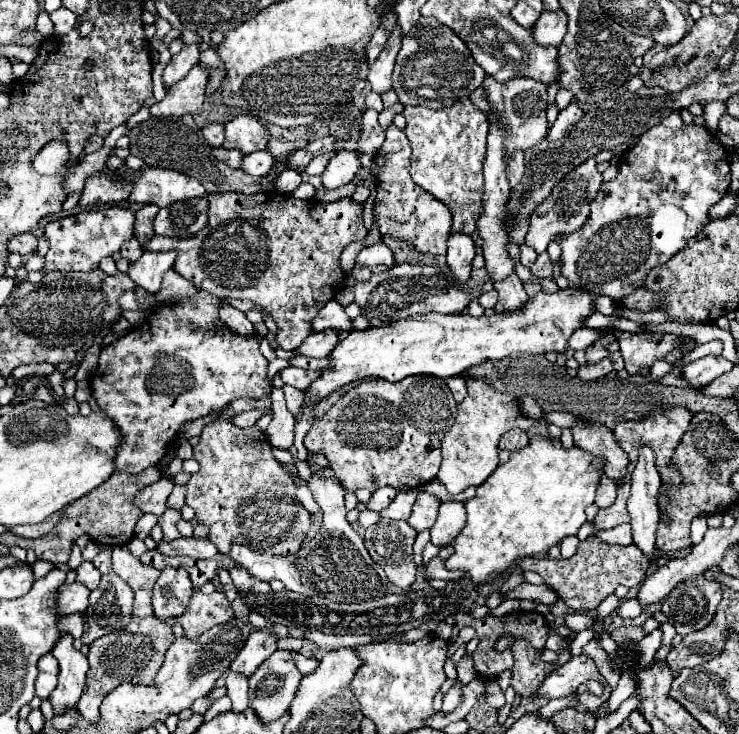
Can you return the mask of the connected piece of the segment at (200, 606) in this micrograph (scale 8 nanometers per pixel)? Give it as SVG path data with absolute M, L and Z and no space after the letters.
M223 592L209 594L193 594L189 602L189 614L179 618L183 626L185 638L199 638L205 630L213 628L215 624L223 624L233 616L231 604Z

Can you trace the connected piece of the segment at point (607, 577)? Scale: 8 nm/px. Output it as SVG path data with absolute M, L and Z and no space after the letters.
M589 536L587 540L579 542L575 556L567 560L565 558L553 560L553 558L543 556L543 558L523 558L517 564L521 570L537 572L543 578L543 582L551 586L569 608L583 612L583 610L597 608L609 594L615 592L619 584L629 586L629 588L641 586L641 582L645 580L645 572L649 570L653 560L655 558L645 558L635 544L617 546L617 544L601 542L595 536Z

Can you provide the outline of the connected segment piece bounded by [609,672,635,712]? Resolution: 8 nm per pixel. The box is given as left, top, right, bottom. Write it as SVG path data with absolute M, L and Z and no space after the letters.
M623 672L623 674L621 674L621 680L619 680L619 684L617 684L617 688L611 692L611 698L609 698L609 712L617 710L619 704L621 704L623 700L627 700L627 698L633 694L633 688L635 688L633 674Z

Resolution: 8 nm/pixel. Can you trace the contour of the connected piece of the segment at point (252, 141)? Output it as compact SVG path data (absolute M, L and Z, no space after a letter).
M237 116L225 124L223 148L237 148L243 154L251 154L265 150L267 140L267 128L253 116Z

